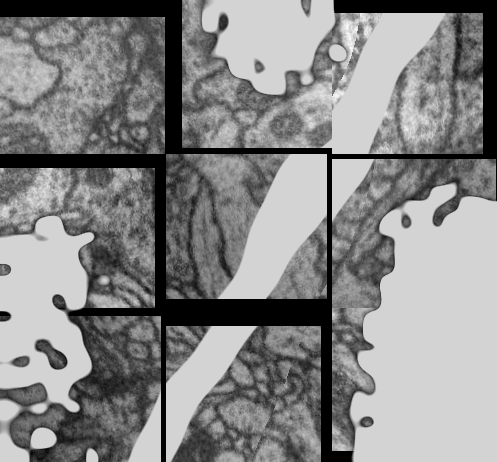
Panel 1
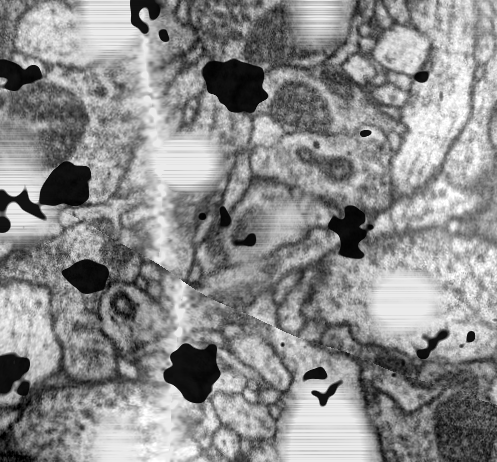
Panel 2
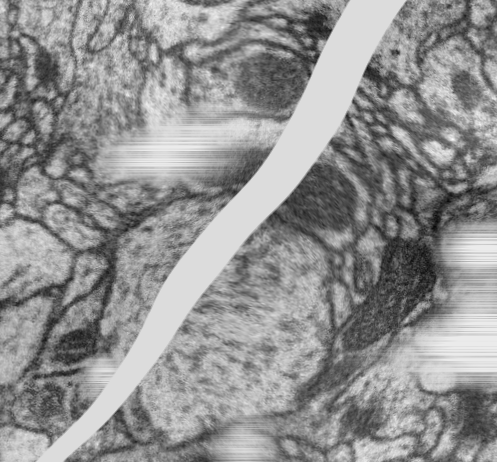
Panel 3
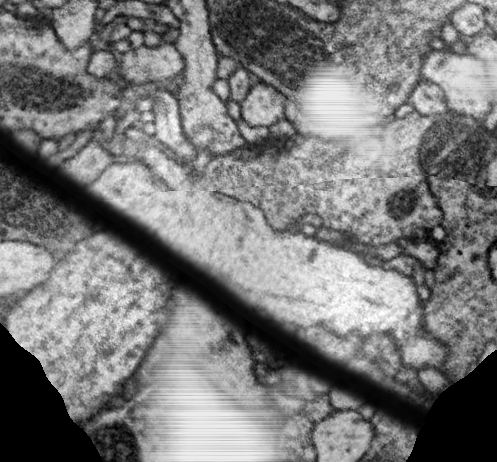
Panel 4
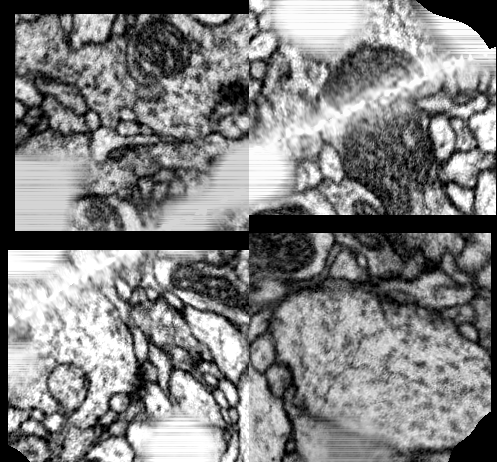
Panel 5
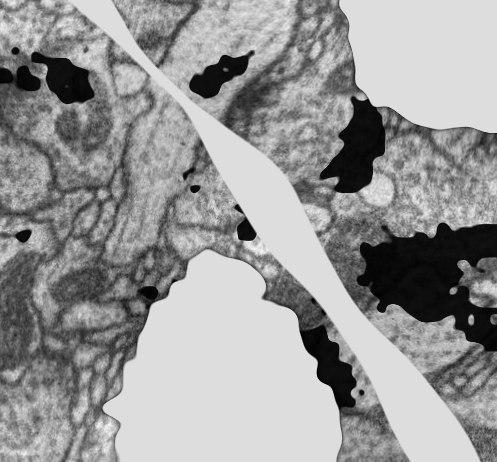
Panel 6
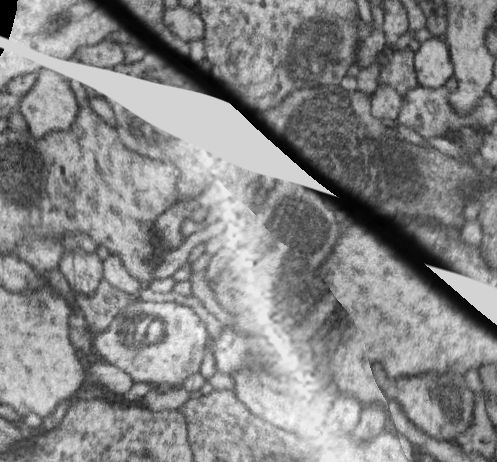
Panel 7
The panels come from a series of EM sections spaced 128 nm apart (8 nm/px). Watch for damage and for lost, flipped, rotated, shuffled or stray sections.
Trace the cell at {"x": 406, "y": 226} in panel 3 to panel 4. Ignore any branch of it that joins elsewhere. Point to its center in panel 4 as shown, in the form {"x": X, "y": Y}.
{"x": 168, "y": 129}

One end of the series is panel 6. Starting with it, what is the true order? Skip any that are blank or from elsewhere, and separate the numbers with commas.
6, 4, 1, 2, 5, 7, 3

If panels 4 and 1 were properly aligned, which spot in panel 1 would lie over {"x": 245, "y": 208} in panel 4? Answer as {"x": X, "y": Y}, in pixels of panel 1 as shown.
{"x": 215, "y": 238}

